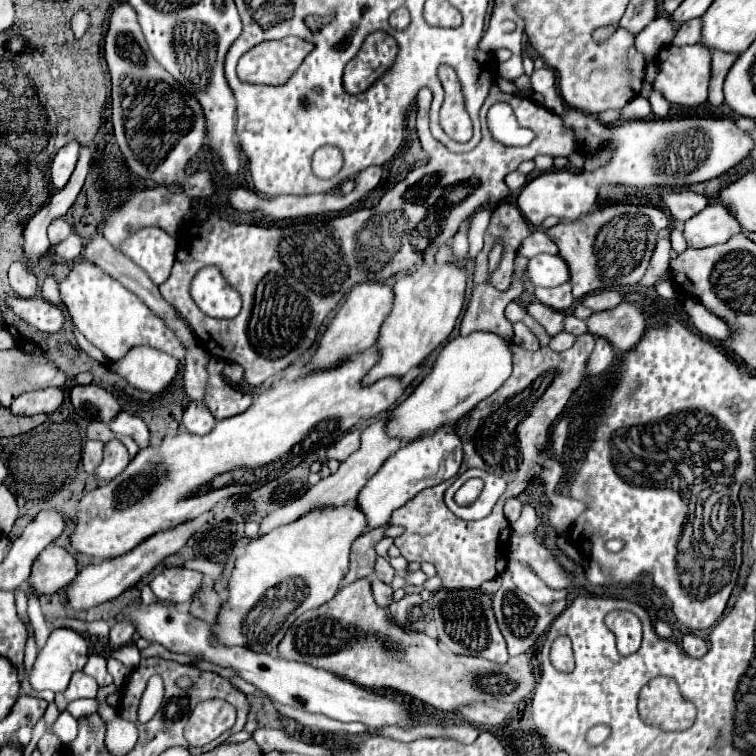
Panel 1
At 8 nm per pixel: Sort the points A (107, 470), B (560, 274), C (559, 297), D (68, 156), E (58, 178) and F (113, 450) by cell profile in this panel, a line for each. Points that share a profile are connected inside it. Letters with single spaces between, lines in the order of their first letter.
A F
B
C
D E

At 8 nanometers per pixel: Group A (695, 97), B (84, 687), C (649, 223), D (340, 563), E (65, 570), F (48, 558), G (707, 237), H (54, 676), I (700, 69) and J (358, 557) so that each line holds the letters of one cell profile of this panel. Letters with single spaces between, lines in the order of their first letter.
A I
B
C
D
E F
G
H
J

